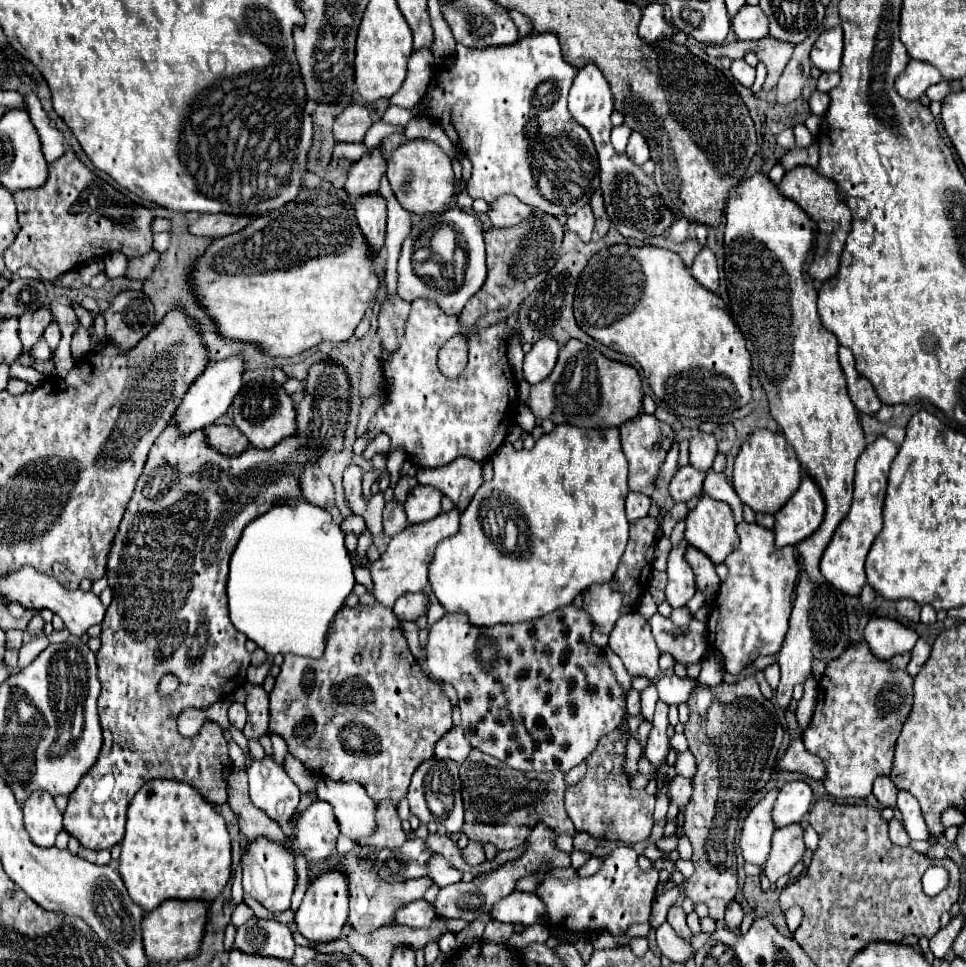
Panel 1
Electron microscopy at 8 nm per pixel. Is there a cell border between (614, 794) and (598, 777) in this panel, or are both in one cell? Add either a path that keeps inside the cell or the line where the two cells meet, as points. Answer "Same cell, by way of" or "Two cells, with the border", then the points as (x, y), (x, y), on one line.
Same cell, by way of (613, 790), (605, 782)

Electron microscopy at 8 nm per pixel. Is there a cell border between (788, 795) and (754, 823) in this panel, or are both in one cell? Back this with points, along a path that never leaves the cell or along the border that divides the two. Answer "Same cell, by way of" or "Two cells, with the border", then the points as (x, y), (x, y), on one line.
Two cells, with the border (776, 829), (775, 824), (773, 823), (773, 818), (771, 817), (771, 811), (774, 807), (775, 799), (777, 798), (778, 790)

